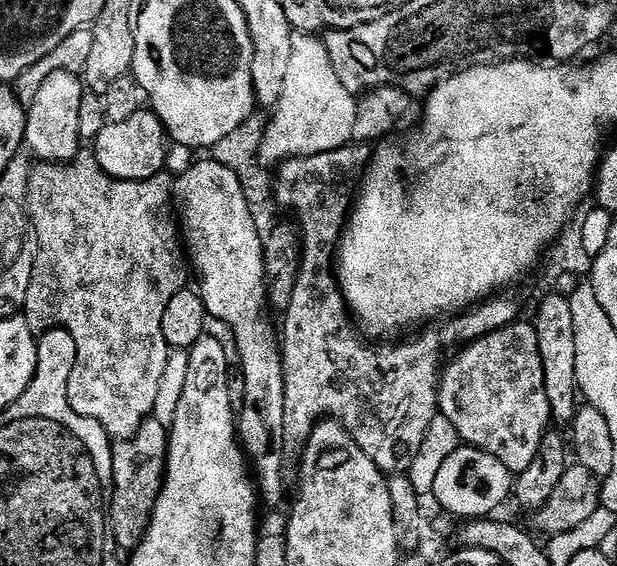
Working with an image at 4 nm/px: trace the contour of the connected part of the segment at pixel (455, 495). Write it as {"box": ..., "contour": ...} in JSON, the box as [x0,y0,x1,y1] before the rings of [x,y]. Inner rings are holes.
{"box":[432,445,513,521],"contour":[[[462,445],[454,453],[450,453],[450,457],[446,457],[446,461],[442,465],[442,470],[438,472],[438,481],[434,481],[432,495],[450,514],[457,515],[460,521],[471,521],[474,519],[482,519],[496,513],[496,510],[507,499],[510,499],[513,491],[513,472],[508,471],[506,465],[502,465],[502,461],[498,461],[498,457],[494,457],[477,447]]]}

